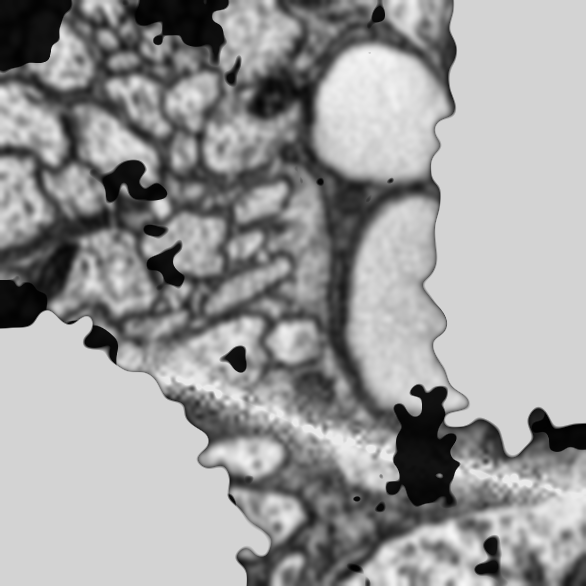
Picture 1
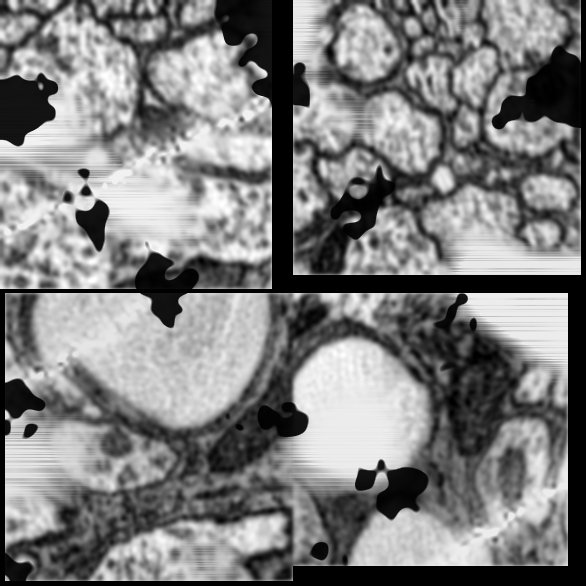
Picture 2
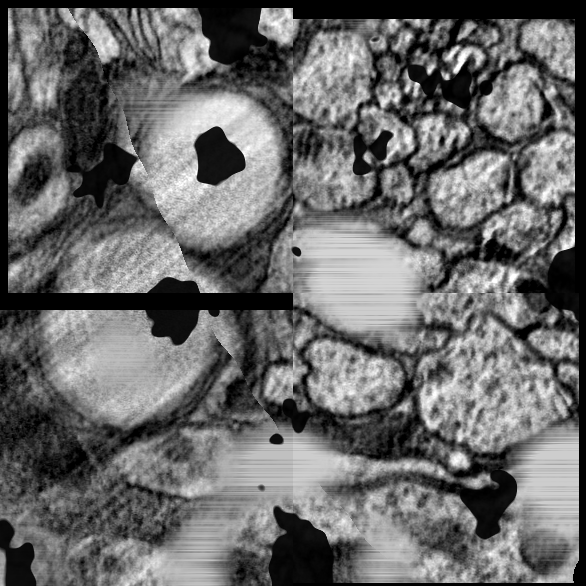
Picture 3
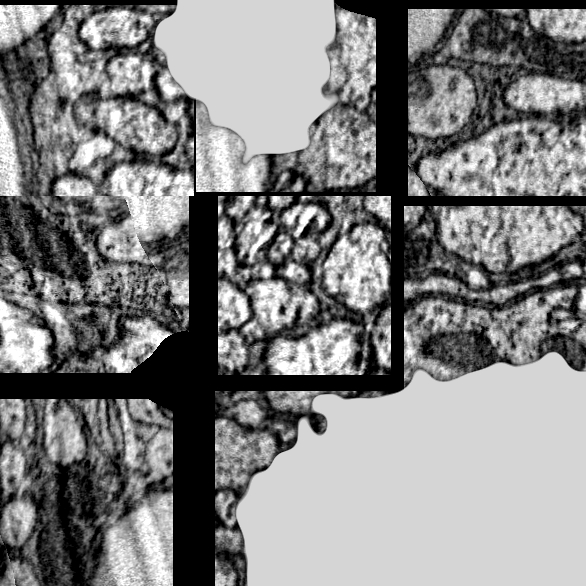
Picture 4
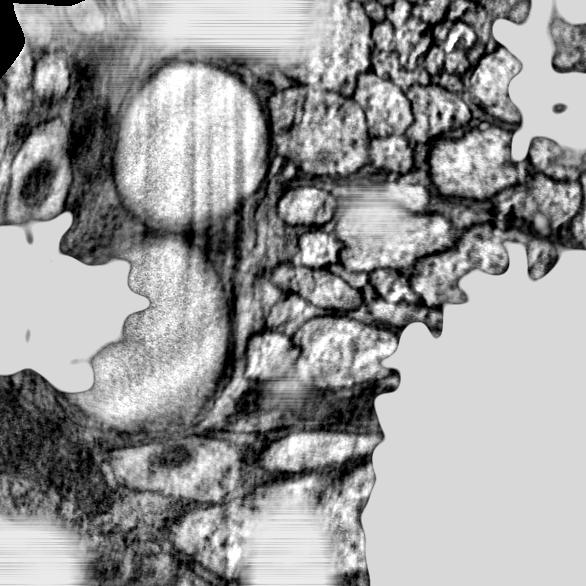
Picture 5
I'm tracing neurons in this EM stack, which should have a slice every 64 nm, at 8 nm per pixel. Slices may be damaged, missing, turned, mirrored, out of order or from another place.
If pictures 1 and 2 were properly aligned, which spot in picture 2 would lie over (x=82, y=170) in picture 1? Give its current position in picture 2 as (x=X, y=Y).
(x=363, y=156)

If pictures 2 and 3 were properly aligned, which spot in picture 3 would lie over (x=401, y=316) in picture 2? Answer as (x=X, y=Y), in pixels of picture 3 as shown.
(x=162, y=71)

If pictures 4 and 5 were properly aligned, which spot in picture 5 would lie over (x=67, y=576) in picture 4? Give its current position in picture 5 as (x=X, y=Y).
(x=94, y=152)

